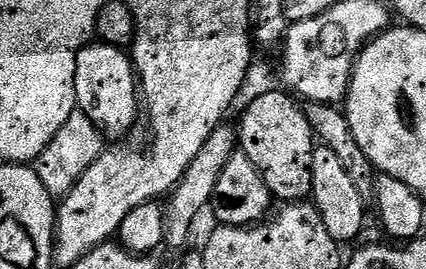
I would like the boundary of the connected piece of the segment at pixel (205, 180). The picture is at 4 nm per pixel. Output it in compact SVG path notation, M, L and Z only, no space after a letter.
M226 122L218 126L215 134L207 138L207 143L203 145L203 150L199 150L199 155L195 157L195 162L187 166L187 174L175 185L172 192L167 197L167 203L164 205L165 214L165 244L168 247L184 249L185 243L189 240L189 235L193 232L193 223L197 220L197 215L201 211L208 209L213 202L215 194L215 182L219 182L219 174L223 174L223 166L231 158L231 154L238 151L239 132L232 123Z

